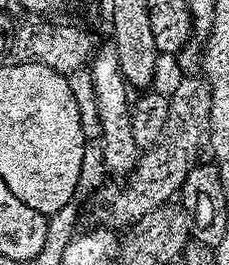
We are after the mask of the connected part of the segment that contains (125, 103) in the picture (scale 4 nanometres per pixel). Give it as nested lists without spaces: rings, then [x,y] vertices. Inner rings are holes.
[[[97,49],[92,57],[92,94],[96,97],[96,118],[100,121],[100,142],[104,145],[104,166],[112,174],[127,176],[131,174],[142,151],[134,144],[134,128],[130,128],[132,107],[130,105],[130,87],[124,81],[115,49]]]

